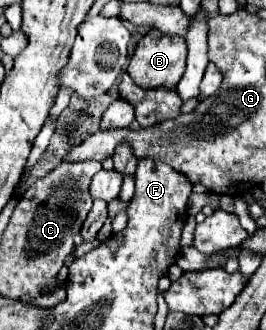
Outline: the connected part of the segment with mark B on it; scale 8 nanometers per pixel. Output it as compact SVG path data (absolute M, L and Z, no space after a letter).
M151 29L149 33L145 33L139 39L139 43L131 55L127 73L135 81L135 85L139 85L141 89L157 89L157 87L175 89L175 85L179 83L179 79L183 77L183 71L185 71L185 57L187 57L185 39L167 37L155 29Z

